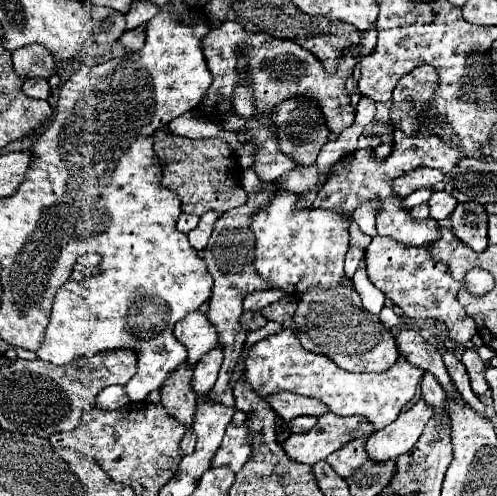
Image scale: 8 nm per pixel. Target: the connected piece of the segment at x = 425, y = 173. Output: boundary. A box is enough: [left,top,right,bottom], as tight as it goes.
[392,168,444,198]

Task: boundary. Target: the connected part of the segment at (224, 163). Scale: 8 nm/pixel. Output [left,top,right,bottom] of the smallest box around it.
[154,130,248,216]

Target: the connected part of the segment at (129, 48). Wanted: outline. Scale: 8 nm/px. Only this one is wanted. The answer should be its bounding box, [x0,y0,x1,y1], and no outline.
[120,26,144,54]

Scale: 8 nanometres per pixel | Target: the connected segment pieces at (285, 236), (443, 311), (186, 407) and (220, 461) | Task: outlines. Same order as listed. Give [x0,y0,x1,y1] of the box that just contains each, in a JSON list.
[[250,192,354,296],[366,236,478,344],[160,362,198,428],[210,420,254,474]]

